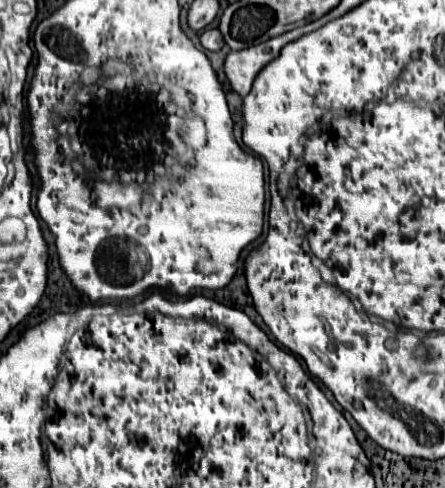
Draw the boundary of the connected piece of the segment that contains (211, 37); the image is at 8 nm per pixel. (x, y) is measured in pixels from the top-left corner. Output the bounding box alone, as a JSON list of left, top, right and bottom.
[200,29,224,51]

